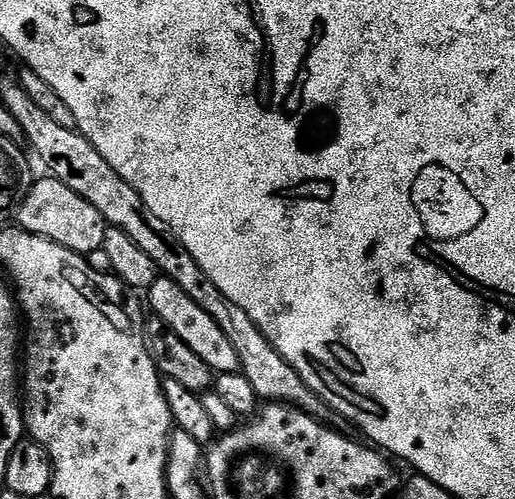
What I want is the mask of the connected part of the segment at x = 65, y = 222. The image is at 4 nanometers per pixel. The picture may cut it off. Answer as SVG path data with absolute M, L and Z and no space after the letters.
M43 175L38 181L39 178L28 188L23 200L17 206L18 228L29 231L33 235L41 235L61 247L69 247L69 251L74 253L98 254L103 248L103 240L109 228L101 211L97 211L93 203L81 199L77 191L65 187L65 183L61 183L55 177Z

